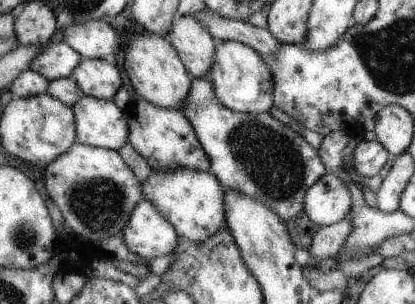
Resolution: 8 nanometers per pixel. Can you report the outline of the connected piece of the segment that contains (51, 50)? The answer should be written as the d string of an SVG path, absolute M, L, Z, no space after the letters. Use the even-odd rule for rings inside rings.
M52 41L30 61L29 68L51 81L56 78L72 77L73 70L82 59L83 56L64 41L58 41L57 44Z

